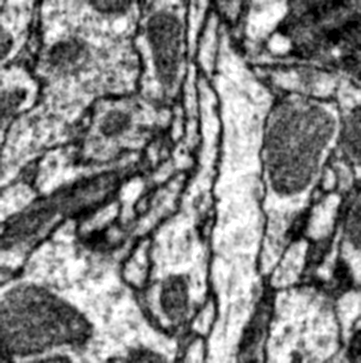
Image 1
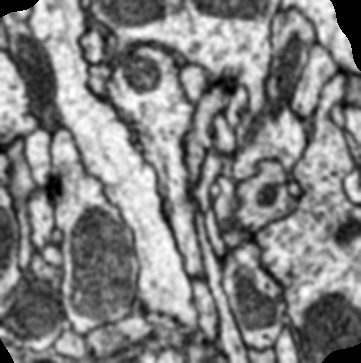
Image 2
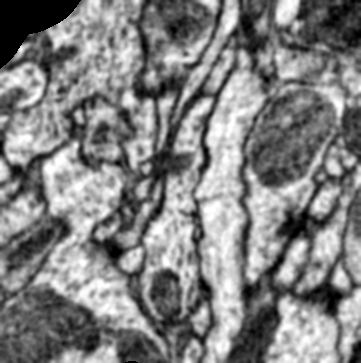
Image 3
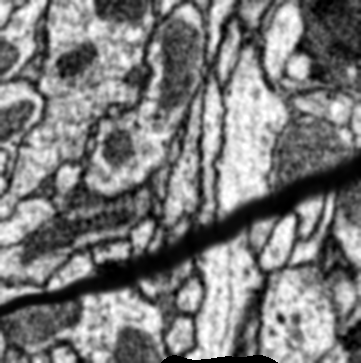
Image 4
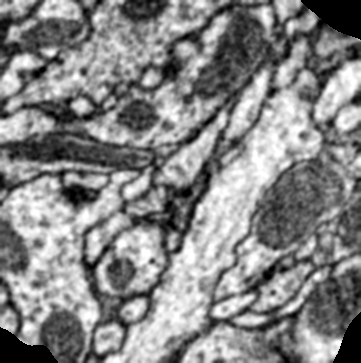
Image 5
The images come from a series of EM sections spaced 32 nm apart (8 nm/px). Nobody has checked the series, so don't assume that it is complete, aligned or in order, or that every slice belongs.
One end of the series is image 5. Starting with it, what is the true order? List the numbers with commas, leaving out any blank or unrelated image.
5, 4, 1, 2, 3

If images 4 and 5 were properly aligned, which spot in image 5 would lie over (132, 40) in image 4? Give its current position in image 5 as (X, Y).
(202, 8)

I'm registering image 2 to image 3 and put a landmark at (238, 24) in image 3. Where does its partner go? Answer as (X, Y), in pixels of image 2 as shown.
(218, 332)

